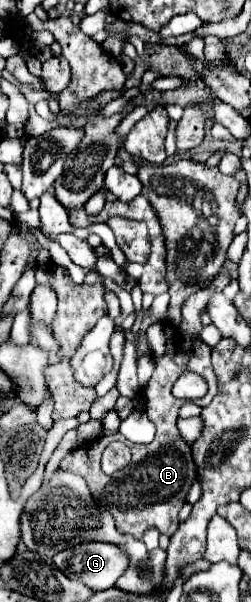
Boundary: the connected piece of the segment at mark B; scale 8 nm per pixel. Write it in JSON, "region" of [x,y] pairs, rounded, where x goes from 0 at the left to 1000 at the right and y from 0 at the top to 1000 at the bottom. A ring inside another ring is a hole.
{"region":[[[610,537],[586,547],[586,563],[602,570],[610,596],[618,596],[625,613],[618,613],[594,640],[570,646],[570,656],[578,656],[578,686],[586,686],[586,693],[602,693],[610,703],[625,703],[618,733],[594,736],[594,739],[538,739],[474,719],[418,723],[418,726],[402,726],[402,729],[386,729],[355,739],[331,739],[307,749],[275,752],[243,769],[251,779],[323,789],[355,802],[355,812],[371,812],[371,822],[386,829],[410,829],[410,839],[442,836],[442,852],[458,855],[466,879],[482,879],[490,885],[514,885],[546,895],[562,895],[570,885],[602,875],[633,879],[633,885],[657,885],[673,892],[705,882],[713,846],[721,846],[721,839],[729,839],[729,832],[753,819],[753,809],[761,809],[769,796],[785,792],[777,769],[769,769],[769,759],[761,759],[761,743],[721,729],[713,713],[705,713],[713,676],[737,669],[737,663],[689,659],[681,646],[689,646],[697,633],[721,626],[729,616],[769,616],[769,620],[817,626],[817,633],[833,640],[833,650],[825,650],[817,659],[773,664],[773,669],[805,678],[833,673],[841,663],[865,653],[865,630],[857,630],[857,620],[849,620],[849,610],[841,610],[841,576],[801,570],[793,580],[777,580],[769,593],[753,596],[745,610],[705,610],[689,603],[689,590],[705,586],[697,560],[713,560],[705,547],[689,547],[665,537]],[[442,733],[498,736],[530,749],[530,759],[538,759],[538,766],[506,779],[490,779],[482,786],[458,786],[450,792],[418,789],[402,782],[402,769],[394,769],[410,746]]]}

